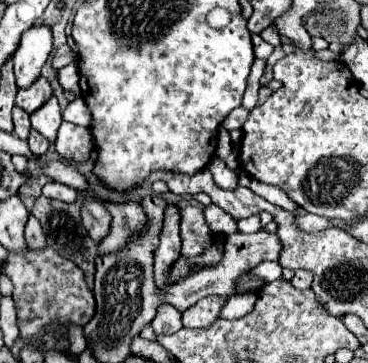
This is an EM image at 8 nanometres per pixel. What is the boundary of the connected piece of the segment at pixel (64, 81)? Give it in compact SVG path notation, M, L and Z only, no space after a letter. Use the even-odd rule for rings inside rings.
M69 63L67 67L59 69L57 75L59 75L61 87L65 87L67 91L77 91L77 93L79 93L79 87L77 87L77 83L79 83L79 73L77 73L77 65L75 65L75 63Z

